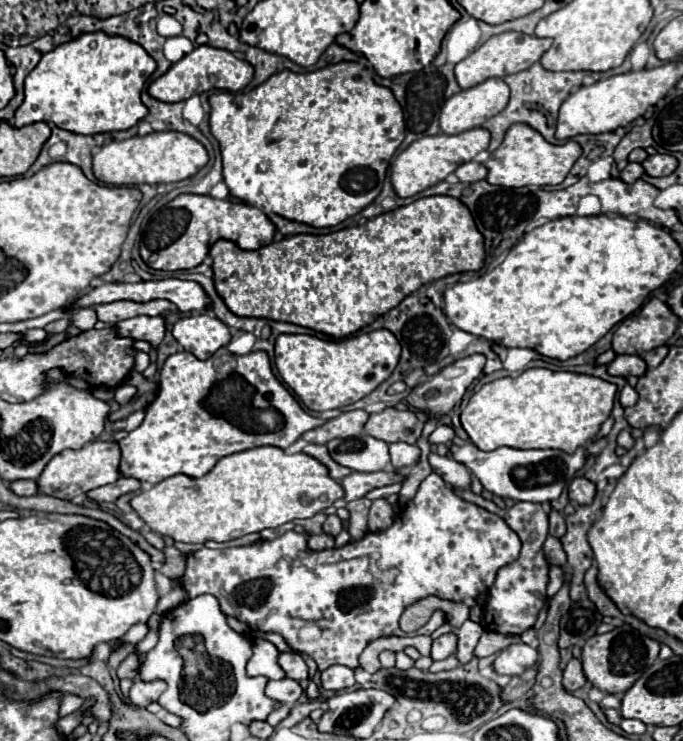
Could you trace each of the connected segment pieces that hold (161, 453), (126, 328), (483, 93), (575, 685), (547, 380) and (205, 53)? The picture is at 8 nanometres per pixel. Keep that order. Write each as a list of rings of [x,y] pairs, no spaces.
[[[220,348],[208,360],[176,352],[160,370],[160,392],[146,408],[144,422],[118,442],[122,448],[120,470],[128,478],[150,484],[172,474],[202,478],[224,456],[268,444],[288,448],[304,432],[322,424],[322,418],[304,412],[276,380],[268,354],[262,350],[234,356]]]
[[[136,316],[116,324],[120,336],[130,336],[134,340],[148,340],[154,348],[160,346],[164,338],[164,316]]]
[[[488,78],[472,88],[460,90],[448,98],[440,112],[440,130],[444,134],[460,134],[482,126],[508,104],[510,90],[502,78]]]
[[[572,658],[568,666],[564,668],[564,688],[568,692],[574,692],[586,684],[586,676],[582,672],[582,664],[578,658]]]
[[[528,368],[520,376],[506,376],[484,384],[468,402],[460,414],[460,422],[470,440],[480,450],[496,450],[500,446],[512,448],[556,448],[572,454],[578,446],[592,440],[602,422],[610,416],[616,398],[616,384],[602,378],[576,374],[576,372],[552,372],[548,368]]]
[[[202,44],[202,46],[196,46],[190,54],[186,54],[180,62],[172,64],[166,74],[156,78],[148,86],[148,92],[150,92],[150,96],[154,96],[156,100],[162,100],[162,102],[182,102],[194,94],[202,94],[202,92],[212,90],[212,88],[238,92],[238,90],[248,86],[252,76],[254,76],[254,68],[246,60],[236,58],[228,50]]]

